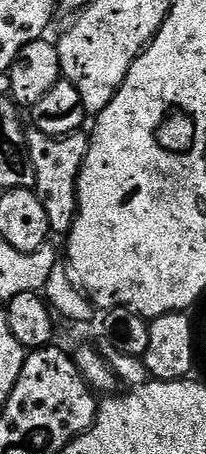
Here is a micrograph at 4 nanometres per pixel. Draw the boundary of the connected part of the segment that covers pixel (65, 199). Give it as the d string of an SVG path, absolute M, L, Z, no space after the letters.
M34 130L28 131L29 154L33 158L33 170L37 170L34 191L45 206L45 218L49 218L52 233L60 238L70 233L79 213L79 175L89 154L89 136L80 130L68 136L50 136Z

